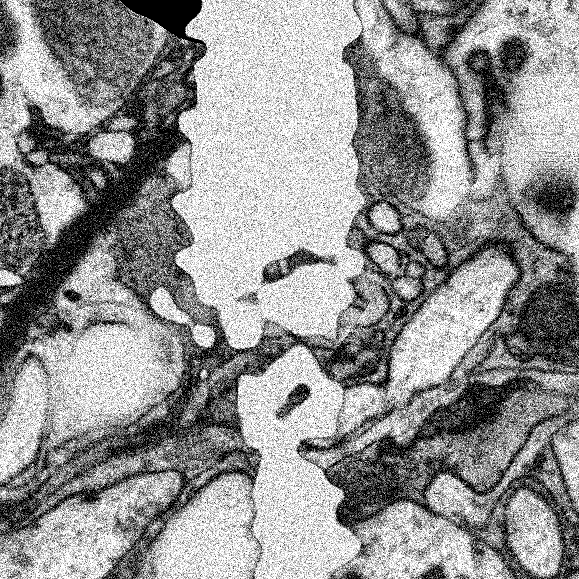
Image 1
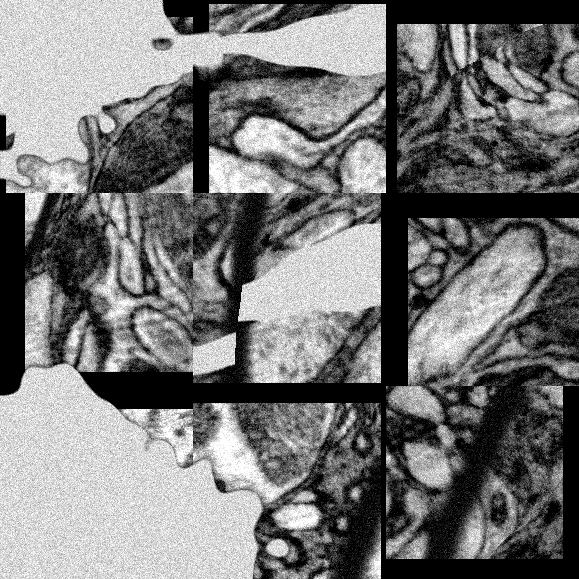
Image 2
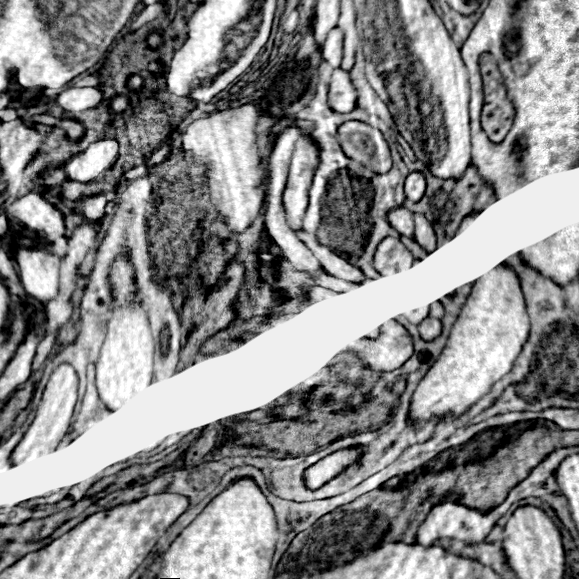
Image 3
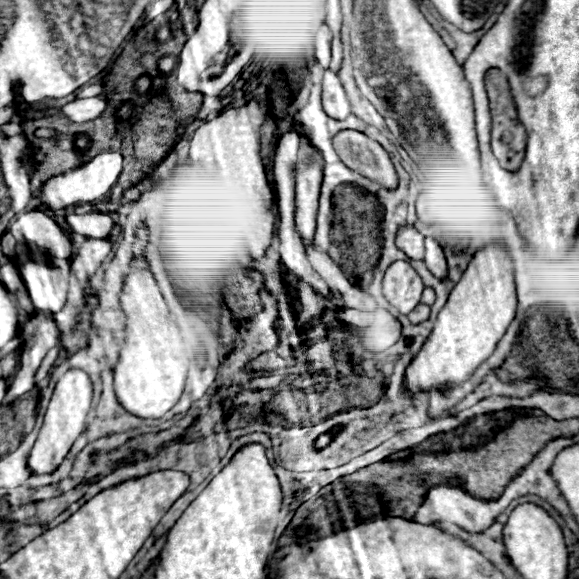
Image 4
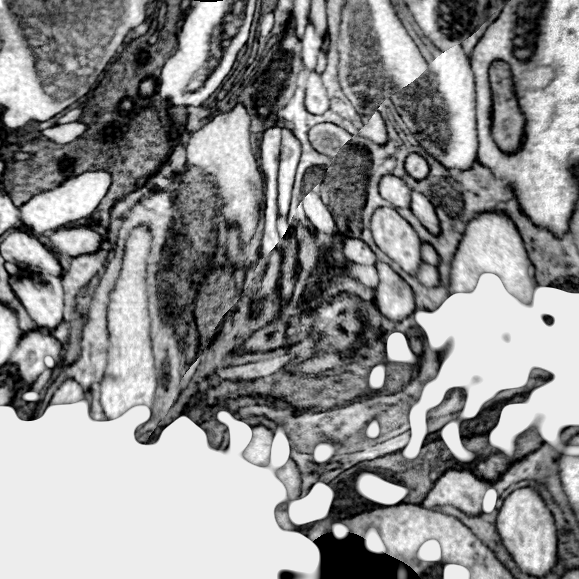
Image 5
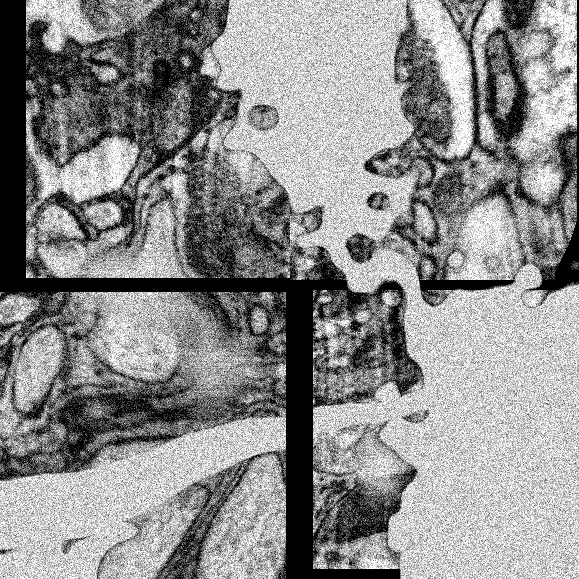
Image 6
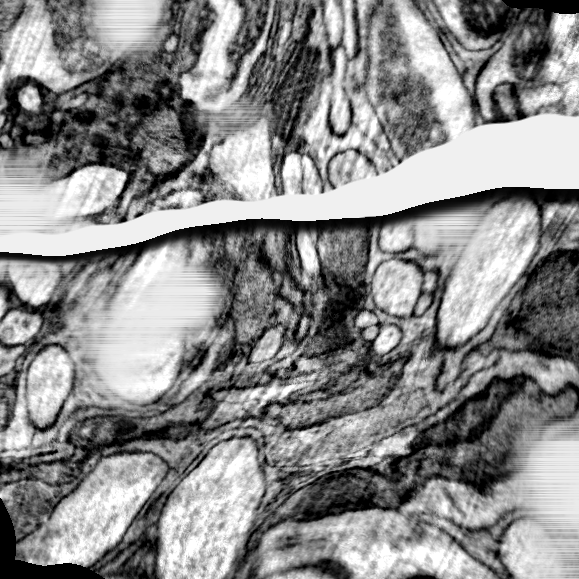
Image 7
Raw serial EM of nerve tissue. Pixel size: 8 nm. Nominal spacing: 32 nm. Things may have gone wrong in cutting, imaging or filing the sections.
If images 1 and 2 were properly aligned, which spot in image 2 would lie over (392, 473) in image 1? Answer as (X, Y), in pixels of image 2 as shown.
(185, 130)

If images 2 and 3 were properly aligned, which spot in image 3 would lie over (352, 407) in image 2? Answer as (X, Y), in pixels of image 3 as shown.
(153, 6)

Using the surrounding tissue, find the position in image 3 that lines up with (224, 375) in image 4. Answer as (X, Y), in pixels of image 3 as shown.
(184, 359)

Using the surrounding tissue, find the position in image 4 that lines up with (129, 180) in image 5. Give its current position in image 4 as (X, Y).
(134, 166)

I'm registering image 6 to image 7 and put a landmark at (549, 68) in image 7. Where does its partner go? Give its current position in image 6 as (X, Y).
(541, 10)

